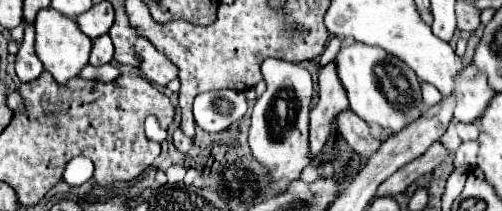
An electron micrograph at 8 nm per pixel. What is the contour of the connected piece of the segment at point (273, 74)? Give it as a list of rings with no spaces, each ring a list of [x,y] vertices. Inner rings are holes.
[[[266,58],[262,62],[262,76],[266,92],[256,100],[252,108],[250,148],[258,162],[268,166],[272,182],[296,180],[300,172],[310,164],[308,152],[308,112],[312,98],[312,78],[300,64],[290,64],[278,58]]]

